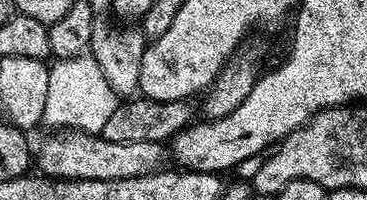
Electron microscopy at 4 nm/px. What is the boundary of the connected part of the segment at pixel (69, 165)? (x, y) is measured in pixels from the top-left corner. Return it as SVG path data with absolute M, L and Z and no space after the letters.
M58 130L42 145L36 148L36 168L47 178L60 180L119 180L120 178L136 178L147 176L163 167L162 159L167 159L163 145L159 142L108 142L101 134L93 132L75 132L73 130Z

